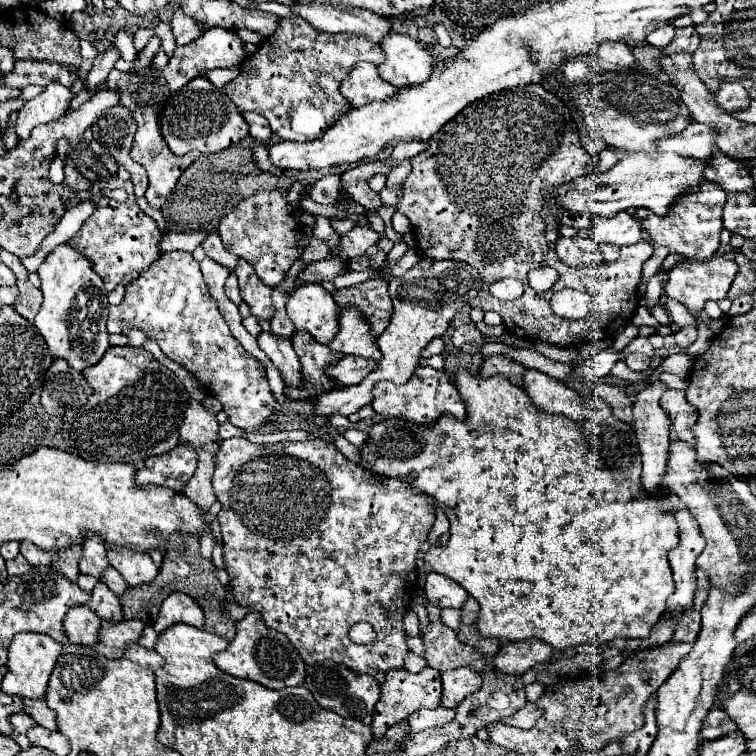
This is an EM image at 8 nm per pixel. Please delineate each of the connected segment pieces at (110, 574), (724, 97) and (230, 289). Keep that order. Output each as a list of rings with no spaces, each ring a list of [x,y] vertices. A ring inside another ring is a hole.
[[[108,567],[106,571],[104,571],[104,577],[102,577],[102,583],[106,583],[108,585],[108,589],[110,591],[114,591],[116,595],[122,595],[122,591],[126,591],[126,587],[128,587],[128,583],[112,569],[112,567]]]
[[[726,81],[720,85],[718,95],[714,95],[718,105],[726,109],[726,113],[732,113],[736,109],[744,109],[750,103],[750,95],[738,81]]]
[[[231,272],[230,277],[226,279],[224,287],[225,293],[229,297],[229,299],[235,304],[240,305],[242,298],[238,287],[238,278],[234,272]]]

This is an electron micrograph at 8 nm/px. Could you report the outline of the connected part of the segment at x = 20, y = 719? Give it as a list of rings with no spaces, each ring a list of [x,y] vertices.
[[[12,713],[10,715],[10,725],[12,725],[12,739],[20,745],[20,749],[30,747],[30,741],[26,739],[26,731],[36,723],[30,715],[26,713]]]

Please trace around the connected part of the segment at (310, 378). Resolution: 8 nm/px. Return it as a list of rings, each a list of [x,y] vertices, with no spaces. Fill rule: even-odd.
[[[296,331],[292,337],[292,345],[302,363],[304,385],[302,385],[302,389],[284,389],[286,399],[308,399],[312,393],[338,389],[336,383],[332,385],[324,373],[326,365],[342,359],[336,351],[330,351],[328,345],[320,345],[306,331]]]

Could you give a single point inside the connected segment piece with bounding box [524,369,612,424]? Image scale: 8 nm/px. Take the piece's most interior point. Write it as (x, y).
(546, 392)

